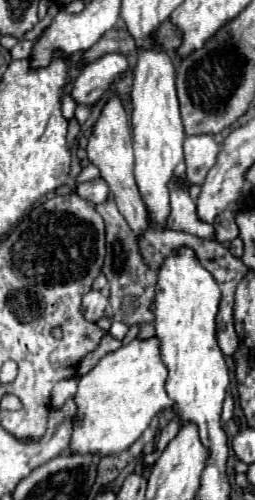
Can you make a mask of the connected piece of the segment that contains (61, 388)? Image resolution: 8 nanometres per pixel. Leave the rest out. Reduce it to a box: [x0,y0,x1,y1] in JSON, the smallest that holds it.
[51,378,77,408]

